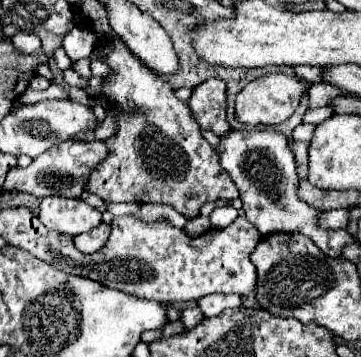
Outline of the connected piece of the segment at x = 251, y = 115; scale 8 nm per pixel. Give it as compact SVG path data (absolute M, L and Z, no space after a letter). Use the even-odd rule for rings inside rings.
M286 74L262 76L262 78L246 84L246 88L242 88L238 92L238 96L236 96L236 120L240 124L248 124L248 126L280 124L292 116L292 112L296 110L296 106L300 102L302 92L304 92L304 84L298 82L296 78L290 78Z

